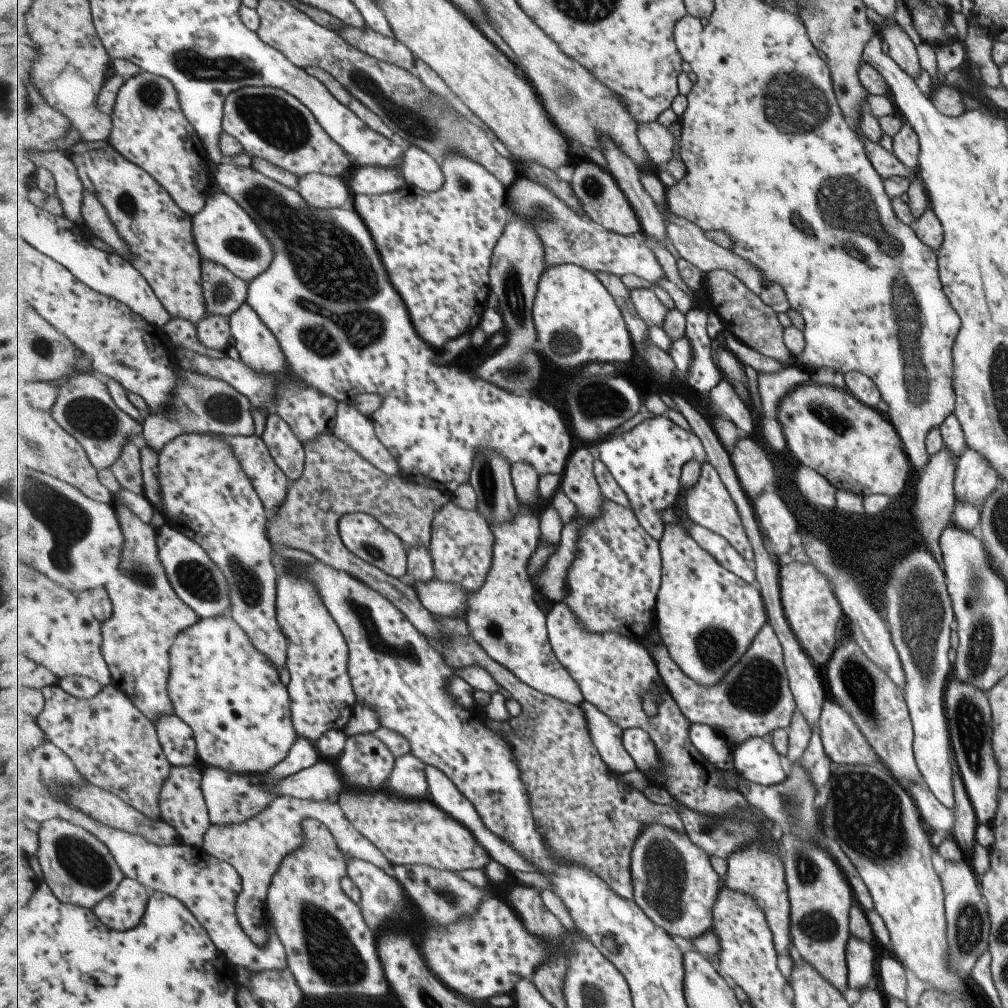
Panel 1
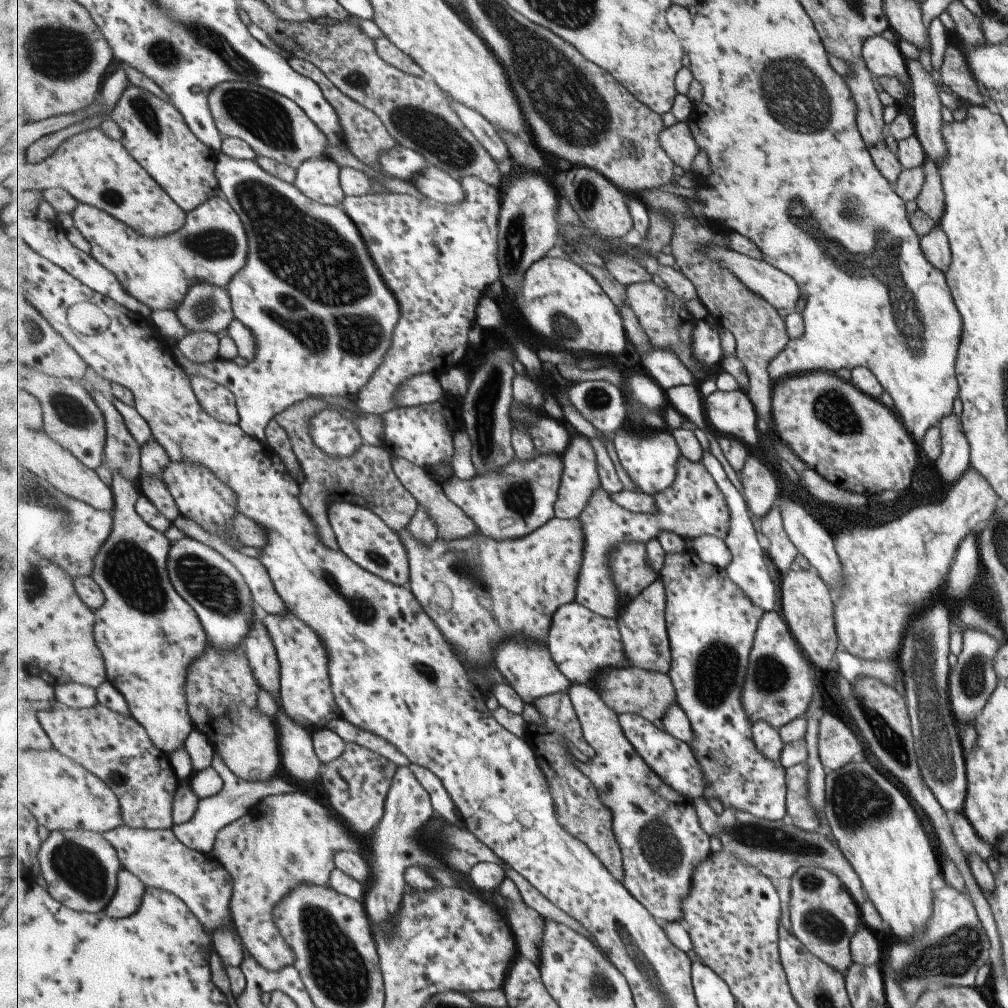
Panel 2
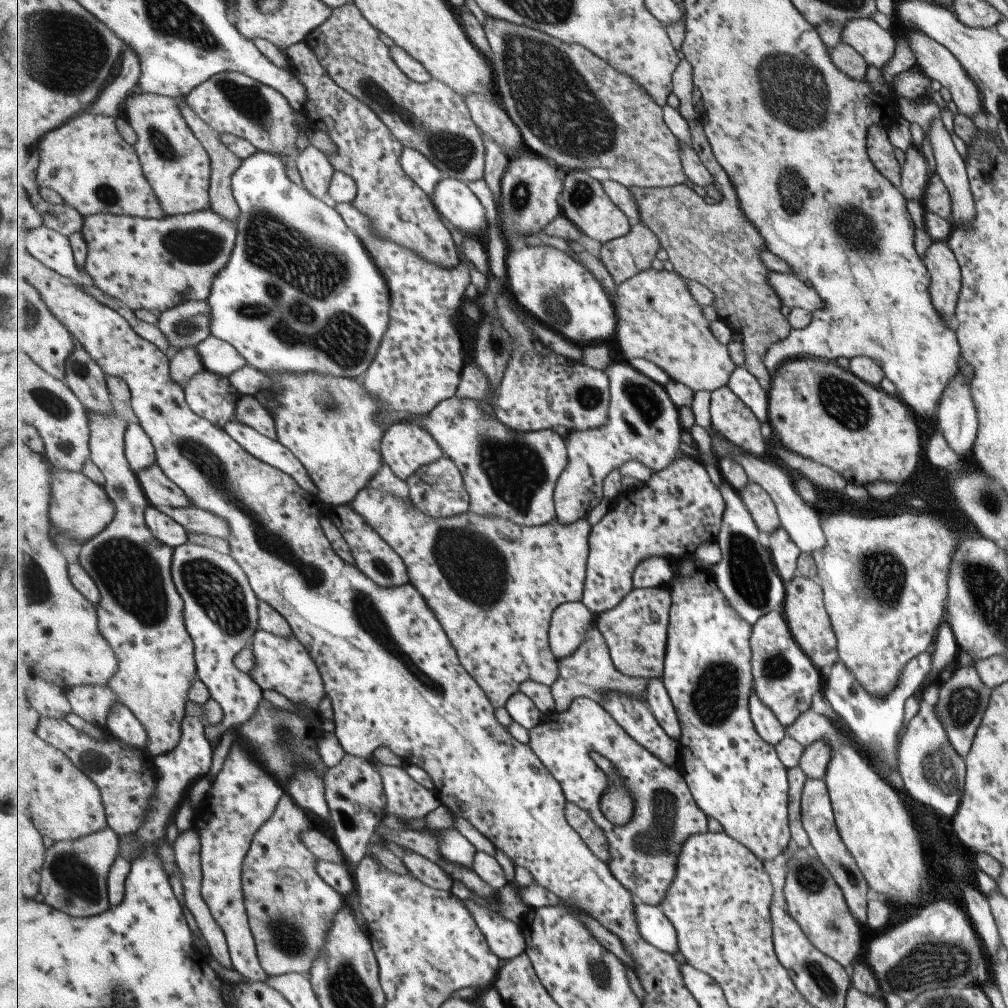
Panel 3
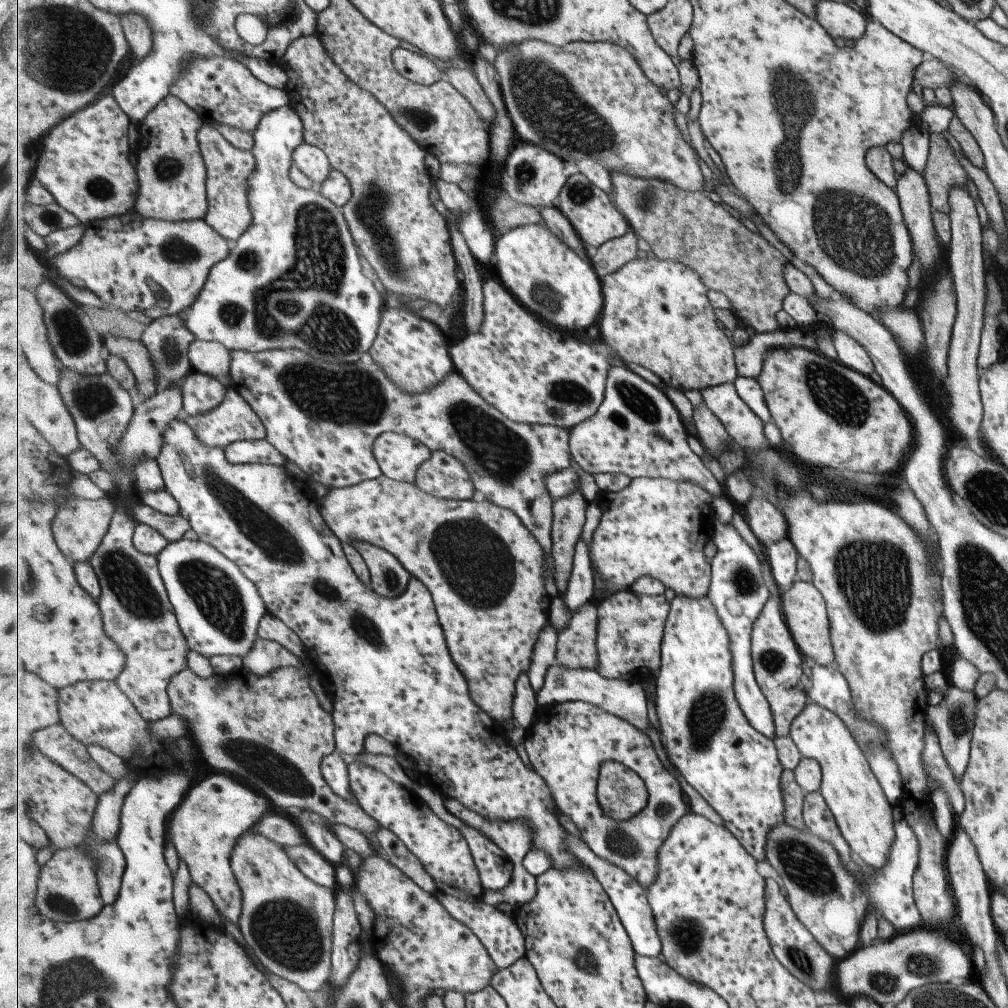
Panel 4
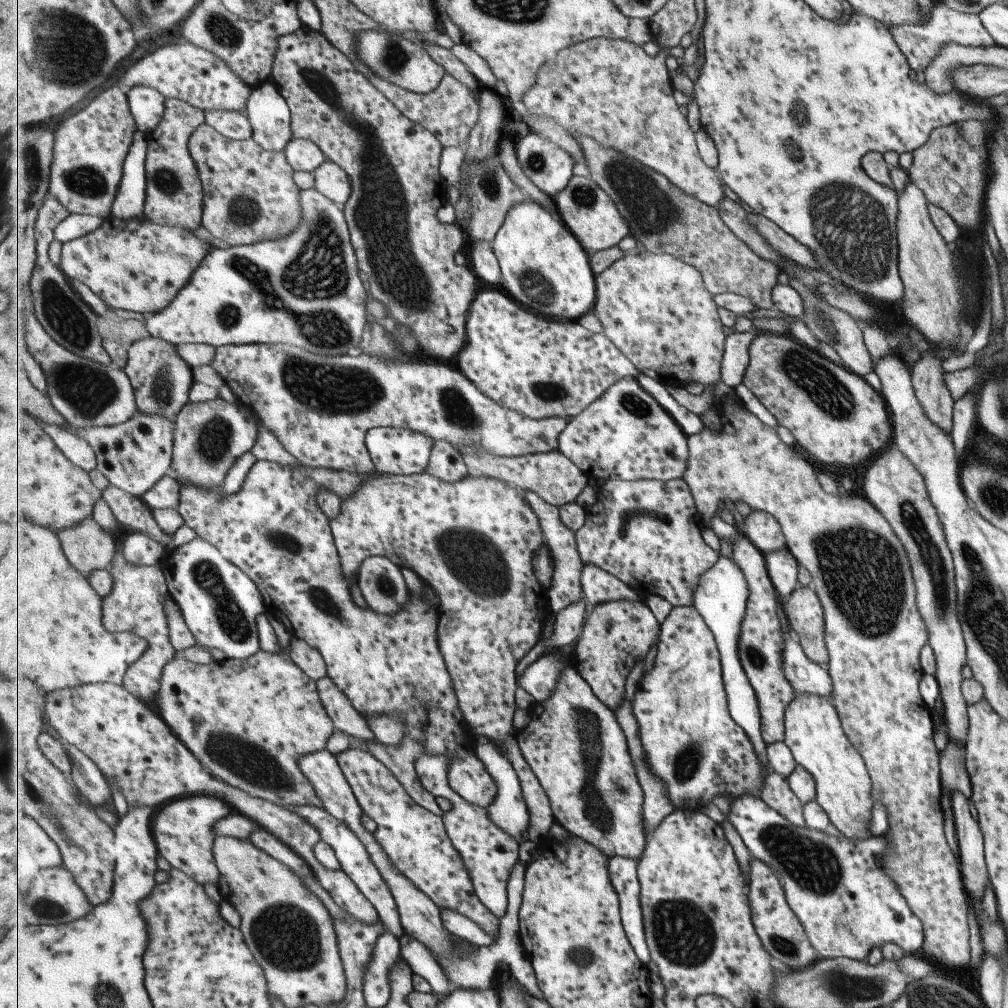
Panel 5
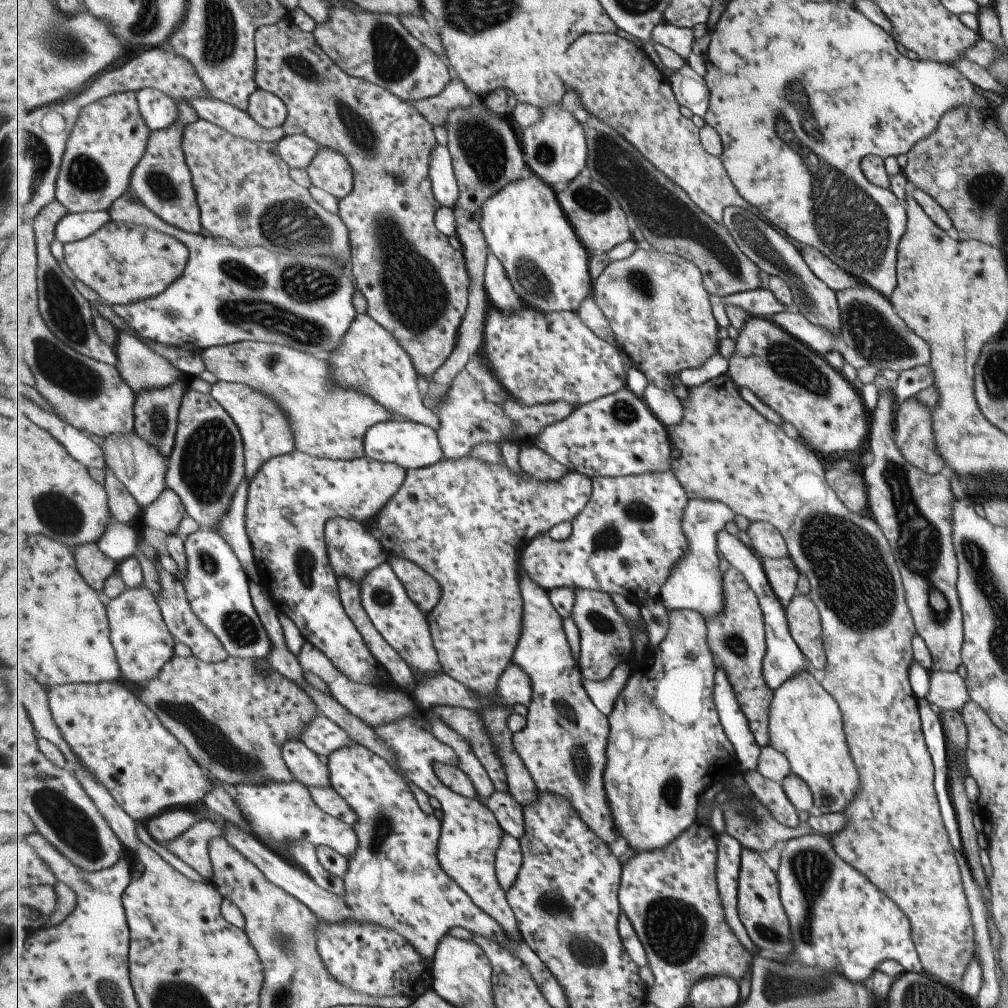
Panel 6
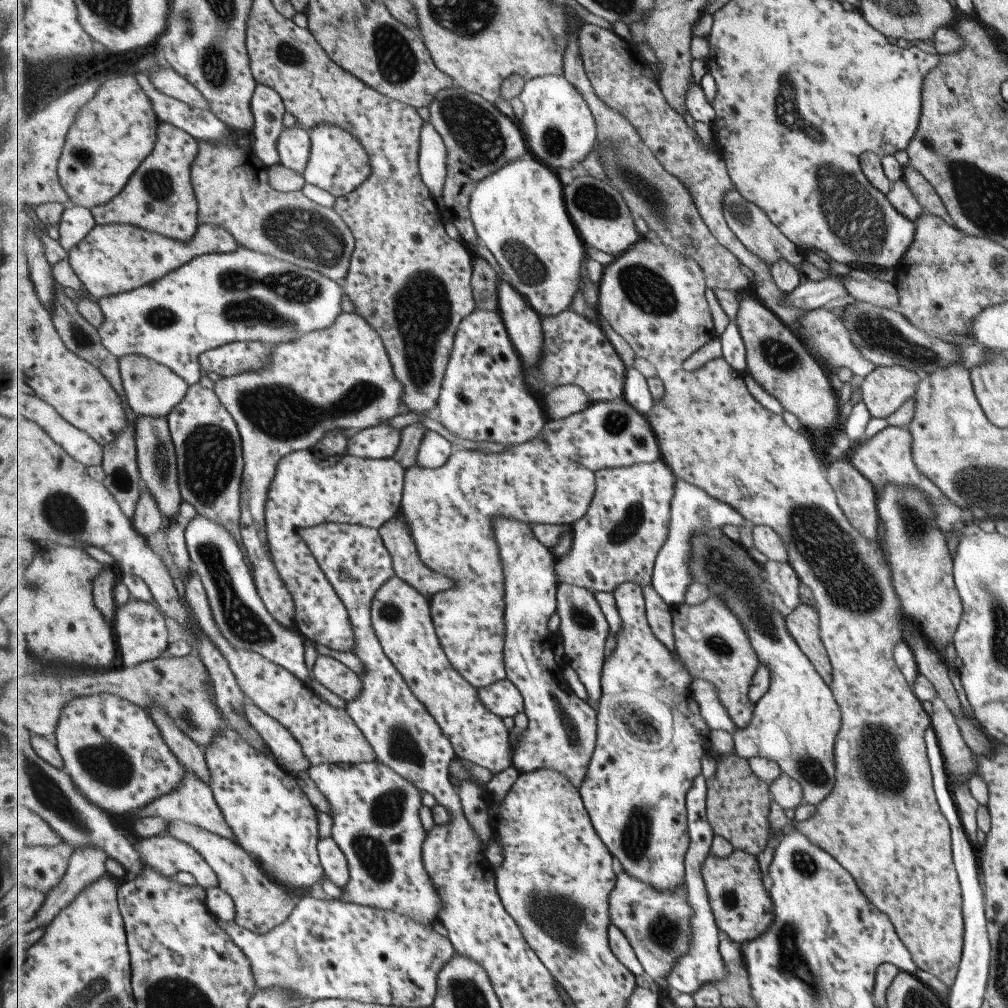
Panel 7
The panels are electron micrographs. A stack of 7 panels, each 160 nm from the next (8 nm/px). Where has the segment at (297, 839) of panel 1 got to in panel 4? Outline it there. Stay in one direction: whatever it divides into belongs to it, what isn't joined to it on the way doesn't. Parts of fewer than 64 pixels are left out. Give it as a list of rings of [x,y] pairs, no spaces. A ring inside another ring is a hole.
[[[255,831],[240,837],[232,855],[232,870],[244,897],[239,929],[262,965],[306,992],[328,985],[333,968],[337,891],[316,884],[298,868],[285,845]]]

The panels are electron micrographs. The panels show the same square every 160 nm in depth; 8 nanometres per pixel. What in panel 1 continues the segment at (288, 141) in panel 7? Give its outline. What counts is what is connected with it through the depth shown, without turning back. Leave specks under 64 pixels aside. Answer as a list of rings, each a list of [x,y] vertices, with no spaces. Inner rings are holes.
[[[323,173],[301,177],[298,191],[309,206],[319,210],[343,206],[347,198],[354,198],[347,179]]]

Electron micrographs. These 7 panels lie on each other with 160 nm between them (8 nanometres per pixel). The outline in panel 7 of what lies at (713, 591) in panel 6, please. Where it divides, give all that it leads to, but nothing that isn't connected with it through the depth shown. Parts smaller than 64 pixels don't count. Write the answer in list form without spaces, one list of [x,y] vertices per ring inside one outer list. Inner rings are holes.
[[[677,477],[675,495],[672,501],[669,538],[667,538],[667,543],[661,548],[661,552],[657,556],[654,567],[654,580],[651,585],[669,608],[672,609],[684,604],[685,594],[687,594],[689,586],[695,581],[693,572],[691,572],[695,536],[701,536],[709,528],[722,530],[726,525],[744,526],[747,522],[747,518],[735,510],[733,506],[713,498],[693,482],[687,482],[687,480],[681,480]]]

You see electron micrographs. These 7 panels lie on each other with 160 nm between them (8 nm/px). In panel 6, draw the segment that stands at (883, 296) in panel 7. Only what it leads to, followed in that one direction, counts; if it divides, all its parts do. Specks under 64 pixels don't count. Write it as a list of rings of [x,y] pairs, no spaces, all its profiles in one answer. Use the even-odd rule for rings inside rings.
[[[803,246],[799,250],[799,254],[803,256],[803,262],[815,278],[821,280],[829,290],[833,290],[833,293],[838,293],[839,290],[847,290],[847,288],[855,288],[859,286],[861,282],[850,276],[829,260],[825,256],[822,256],[817,250],[809,248],[809,246]]]

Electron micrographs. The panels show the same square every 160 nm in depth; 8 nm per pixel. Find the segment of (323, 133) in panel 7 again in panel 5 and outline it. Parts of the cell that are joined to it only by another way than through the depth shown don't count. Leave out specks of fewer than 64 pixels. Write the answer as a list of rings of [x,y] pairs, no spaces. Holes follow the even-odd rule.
[[[330,159],[314,171],[316,189],[339,206],[345,206],[352,196],[352,181],[339,164]]]

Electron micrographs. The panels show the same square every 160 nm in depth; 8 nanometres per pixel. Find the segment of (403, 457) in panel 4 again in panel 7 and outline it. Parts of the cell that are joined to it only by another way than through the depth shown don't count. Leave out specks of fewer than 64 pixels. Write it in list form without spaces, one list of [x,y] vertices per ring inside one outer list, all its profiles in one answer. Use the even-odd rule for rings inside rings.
[[[385,423],[352,433],[347,455],[365,460],[391,459],[399,450],[401,433]],[[429,430],[420,442],[420,451],[416,456],[416,465],[427,469],[443,468],[454,455],[454,444],[443,438],[439,432]]]

